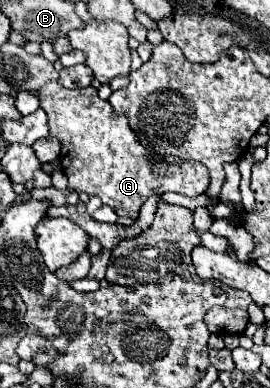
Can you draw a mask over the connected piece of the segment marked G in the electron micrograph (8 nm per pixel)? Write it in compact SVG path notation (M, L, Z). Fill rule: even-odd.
M50 81L38 93L40 107L48 115L50 135L56 135L62 141L62 153L58 159L68 177L68 187L62 191L53 187L33 188L30 191L31 199L50 199L60 207L66 203L68 193L86 191L88 195L100 197L102 203L112 207L118 217L136 219L140 207L150 195L174 191L180 195L198 197L206 191L210 181L202 165L194 165L194 161L178 161L176 157L154 157L146 153L134 131L128 127L126 117L116 115L108 101L98 97L94 87L70 91L58 81Z

